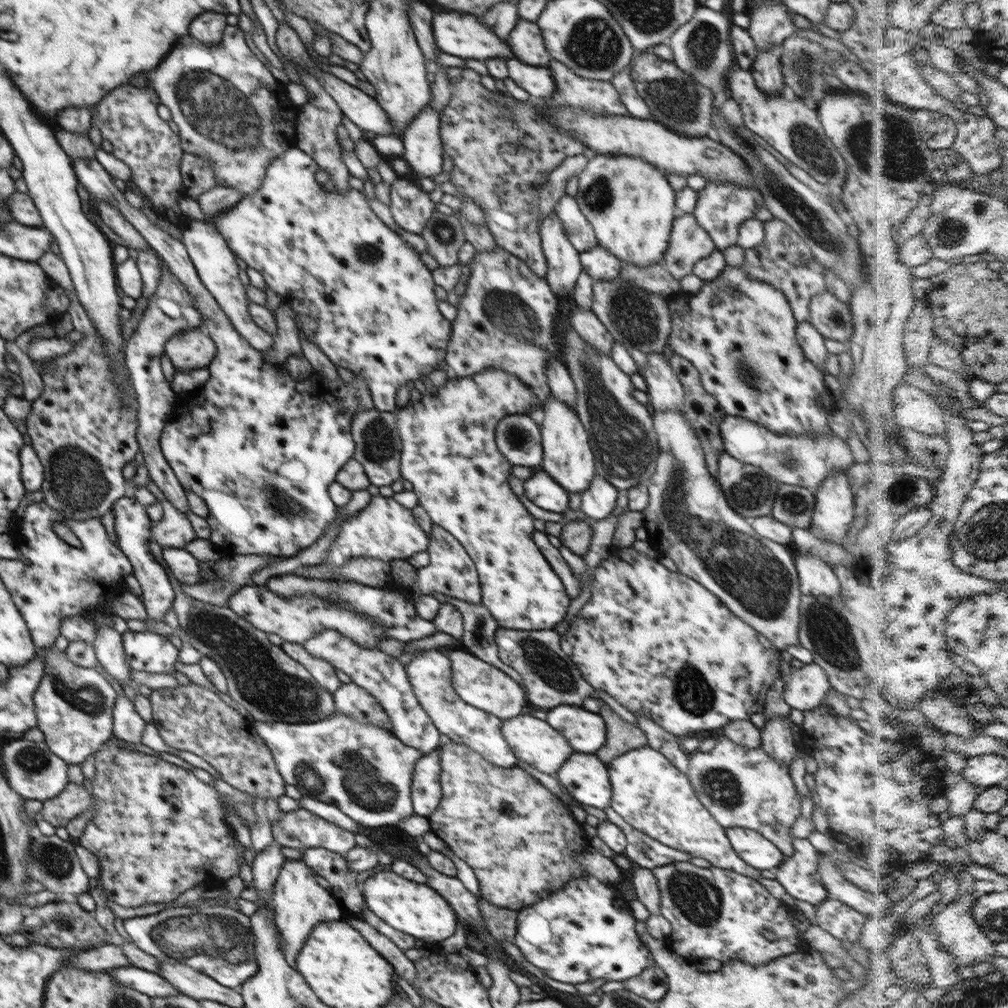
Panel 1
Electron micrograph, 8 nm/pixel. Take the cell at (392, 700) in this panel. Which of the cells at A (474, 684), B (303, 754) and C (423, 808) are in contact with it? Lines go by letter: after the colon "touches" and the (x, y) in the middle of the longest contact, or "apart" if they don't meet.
A: apart
B: touches (407, 745)
C: touches (431, 751)

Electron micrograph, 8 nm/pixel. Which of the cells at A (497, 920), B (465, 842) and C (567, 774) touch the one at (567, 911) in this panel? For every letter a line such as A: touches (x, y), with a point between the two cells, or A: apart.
A: touches (516, 926)
B: touches (567, 881)
C: apart

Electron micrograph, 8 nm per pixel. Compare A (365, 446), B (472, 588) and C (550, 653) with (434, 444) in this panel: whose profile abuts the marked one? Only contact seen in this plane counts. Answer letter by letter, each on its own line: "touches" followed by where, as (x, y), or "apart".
A: touches (401, 443)
B: touches (467, 554)
C: touches (526, 629)

